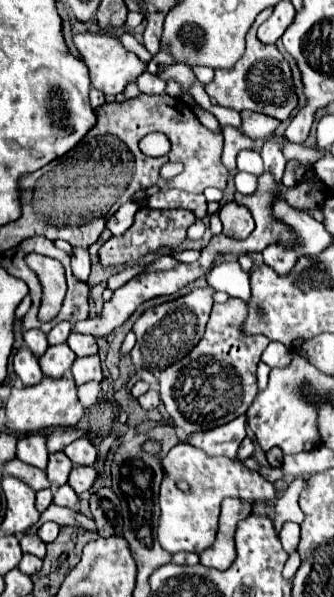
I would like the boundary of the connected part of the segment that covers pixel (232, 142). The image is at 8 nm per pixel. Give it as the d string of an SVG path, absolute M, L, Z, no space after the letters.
M225 127L223 129L223 137L225 137L225 149L223 149L223 165L233 171L235 169L235 159L237 153L243 149L253 149L253 151L261 151L261 143L259 141L251 141L249 137L245 137L239 129L235 127Z

